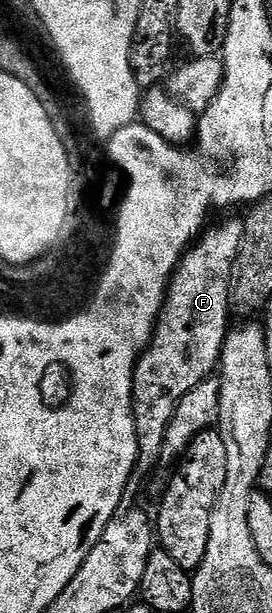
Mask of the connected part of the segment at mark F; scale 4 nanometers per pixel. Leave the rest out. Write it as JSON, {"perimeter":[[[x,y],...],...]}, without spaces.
{"perimeter":[[[223,221],[220,225],[204,228],[191,248],[184,253],[171,277],[171,286],[167,288],[167,300],[163,302],[163,310],[159,312],[159,322],[155,325],[155,334],[147,344],[147,349],[135,364],[135,390],[133,391],[133,415],[139,420],[139,425],[155,425],[151,433],[143,433],[143,449],[147,453],[139,456],[135,468],[139,473],[150,474],[155,469],[151,457],[155,457],[155,441],[159,437],[165,439],[165,431],[169,419],[173,419],[173,411],[177,411],[177,403],[185,391],[193,391],[197,383],[204,377],[214,374],[219,364],[219,356],[223,350],[223,340],[227,338],[229,322],[227,317],[231,312],[231,272],[241,247],[243,238],[243,222]]]}

